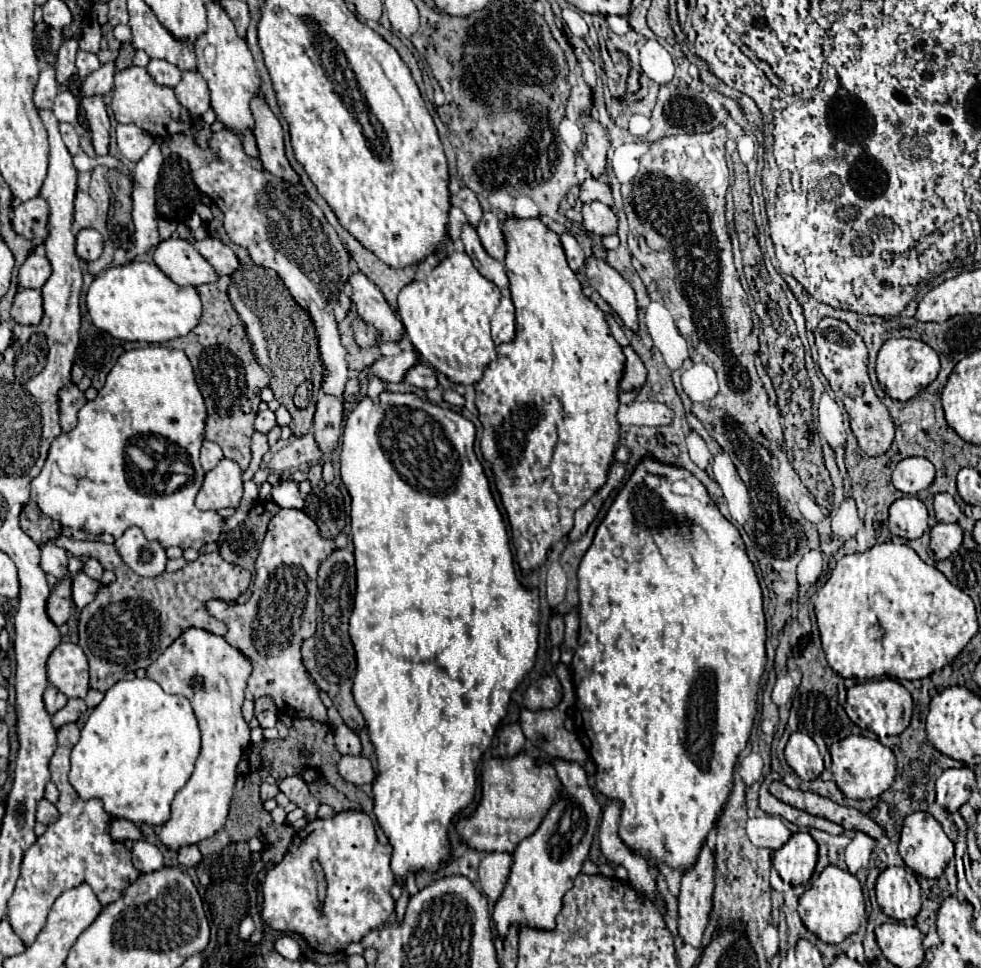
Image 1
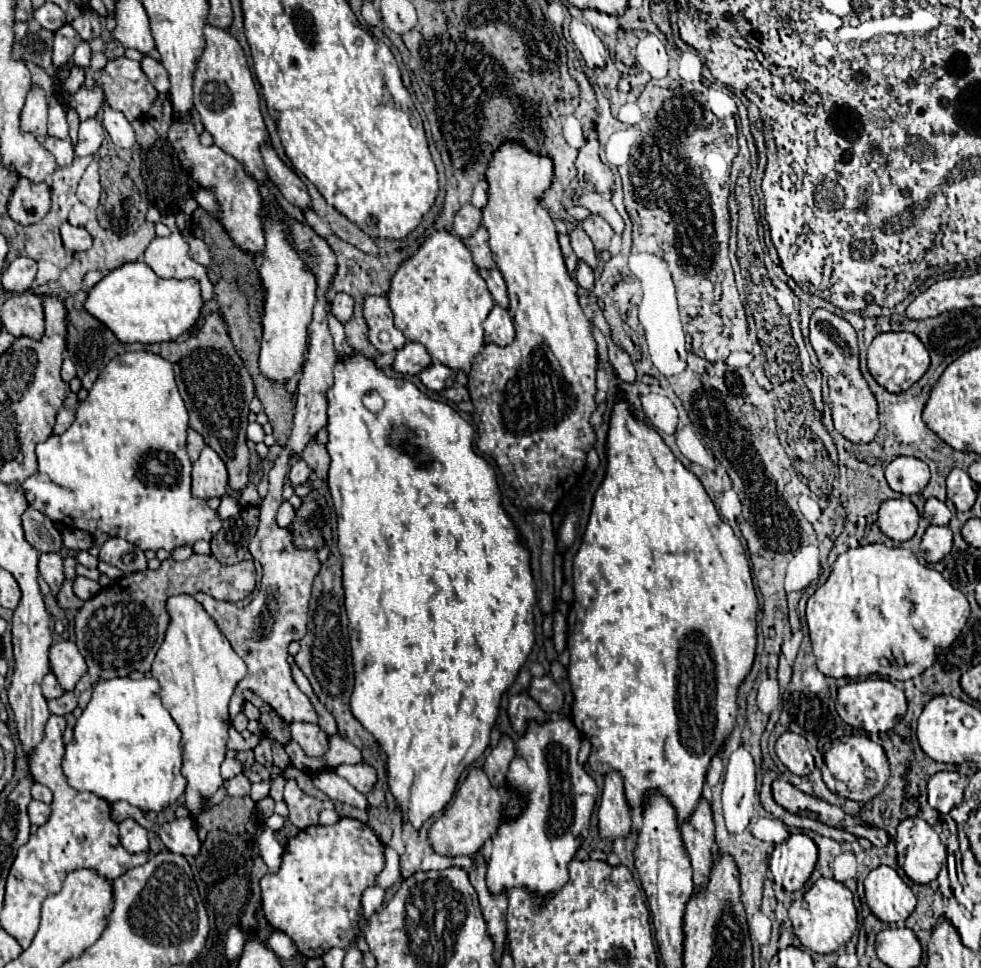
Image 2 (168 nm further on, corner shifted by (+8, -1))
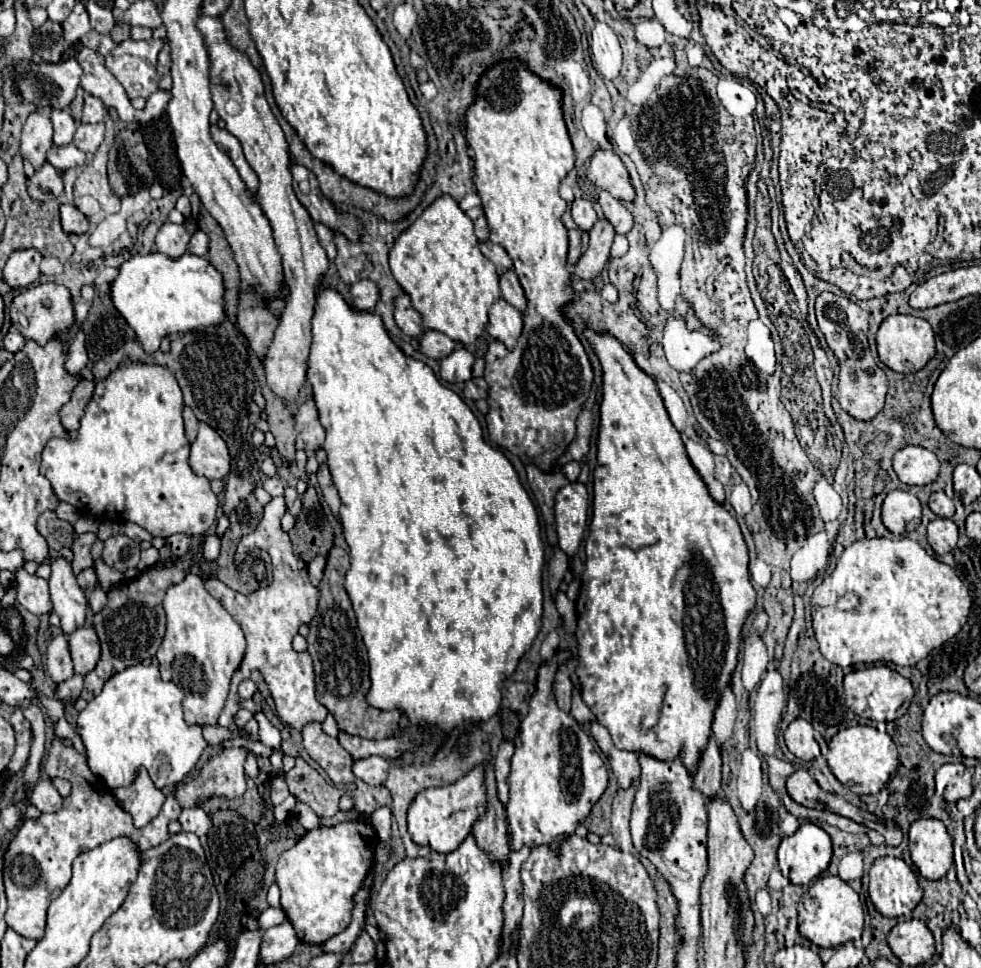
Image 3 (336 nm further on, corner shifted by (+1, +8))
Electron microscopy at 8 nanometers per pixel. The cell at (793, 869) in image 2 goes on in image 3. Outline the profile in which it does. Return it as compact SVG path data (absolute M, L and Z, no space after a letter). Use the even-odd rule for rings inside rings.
M804 823L800 825L800 829L790 835L790 837L782 837L782 843L778 847L778 863L780 869L786 877L790 877L790 881L794 885L808 885L810 881L814 881L820 873L824 873L830 865L832 859L832 841L830 835L816 823Z

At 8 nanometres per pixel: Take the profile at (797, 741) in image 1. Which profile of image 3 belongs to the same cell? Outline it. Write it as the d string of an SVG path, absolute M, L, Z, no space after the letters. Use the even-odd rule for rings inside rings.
M796 719L784 731L784 741L788 749L802 761L812 761L820 755L820 747L814 739L814 729L808 721Z

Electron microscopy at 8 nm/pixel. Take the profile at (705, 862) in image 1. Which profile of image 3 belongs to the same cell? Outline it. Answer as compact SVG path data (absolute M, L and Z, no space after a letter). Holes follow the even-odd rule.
M710 735L706 747L700 753L700 761L694 773L694 783L696 783L696 789L700 789L706 795L706 799L710 799L716 793L720 793L720 779L722 779L720 747L714 735Z

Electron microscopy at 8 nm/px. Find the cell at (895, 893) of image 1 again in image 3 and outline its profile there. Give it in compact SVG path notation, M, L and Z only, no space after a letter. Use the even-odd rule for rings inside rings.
M878 857L868 875L870 899L884 917L906 917L922 899L916 873L898 857Z

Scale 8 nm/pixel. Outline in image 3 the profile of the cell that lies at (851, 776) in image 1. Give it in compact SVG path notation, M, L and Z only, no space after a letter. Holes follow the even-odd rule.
M854 725L838 731L828 743L828 765L840 783L856 795L878 793L898 769L898 751L888 733L870 725Z

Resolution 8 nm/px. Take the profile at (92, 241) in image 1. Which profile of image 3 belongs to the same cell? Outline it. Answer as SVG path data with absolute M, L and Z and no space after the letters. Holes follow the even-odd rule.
M70 203L60 205L60 221L62 221L62 229L66 233L76 233L82 235L88 229L88 219Z

